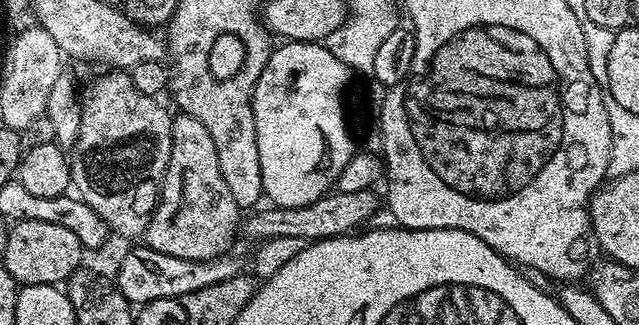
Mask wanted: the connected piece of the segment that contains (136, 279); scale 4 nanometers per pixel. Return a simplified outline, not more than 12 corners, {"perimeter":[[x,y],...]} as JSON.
{"perimeter":[[138,245],[115,285],[130,305],[242,274],[233,253],[192,263]]}

